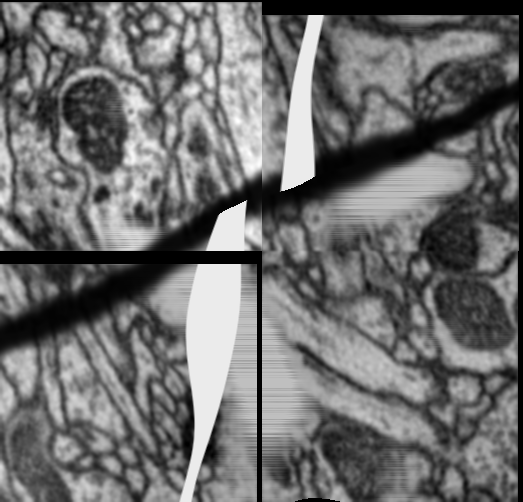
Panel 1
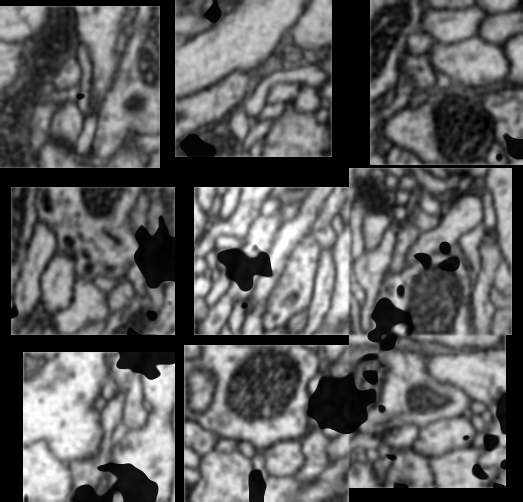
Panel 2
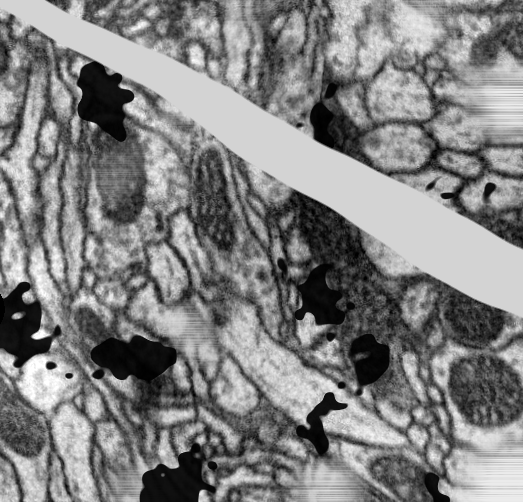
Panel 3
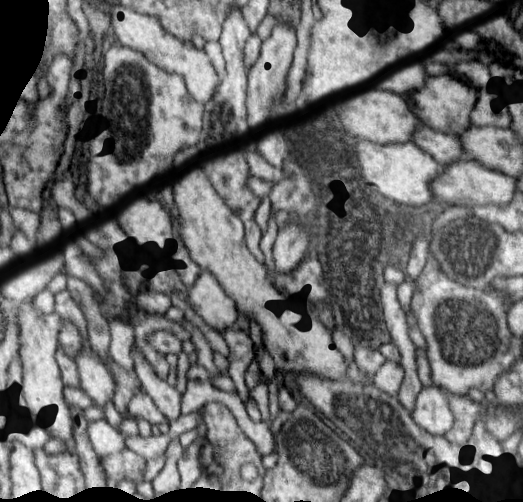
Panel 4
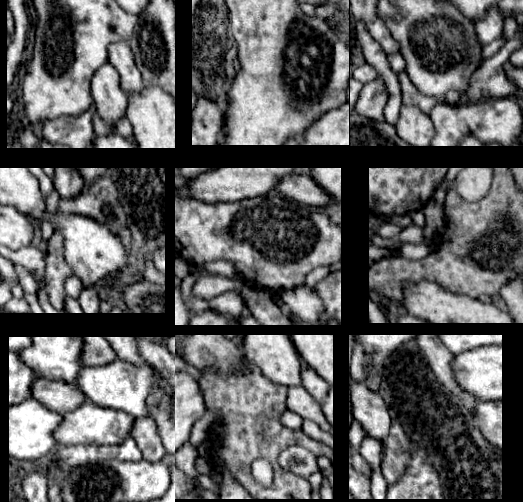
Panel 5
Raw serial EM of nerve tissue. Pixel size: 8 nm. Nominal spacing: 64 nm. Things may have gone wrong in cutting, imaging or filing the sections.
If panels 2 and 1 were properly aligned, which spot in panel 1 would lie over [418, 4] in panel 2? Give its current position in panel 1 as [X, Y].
[504, 120]

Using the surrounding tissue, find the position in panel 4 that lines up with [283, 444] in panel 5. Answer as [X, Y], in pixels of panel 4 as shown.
[147, 321]

